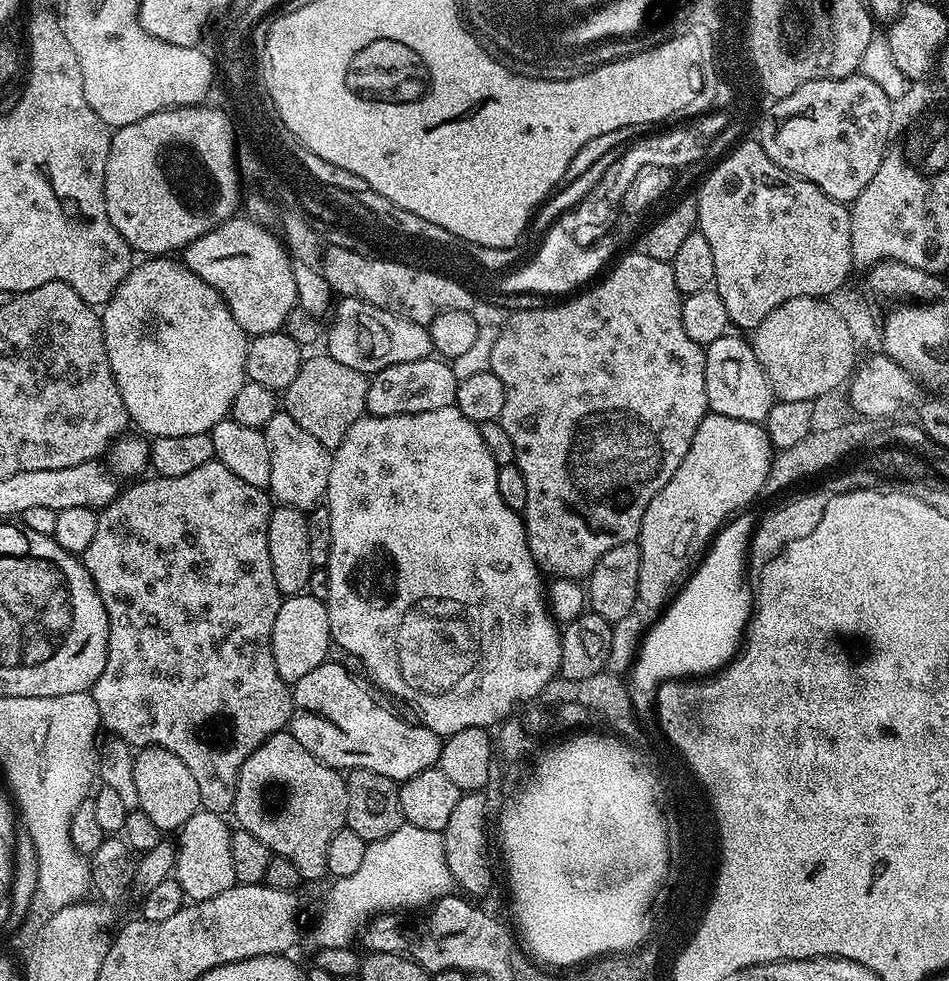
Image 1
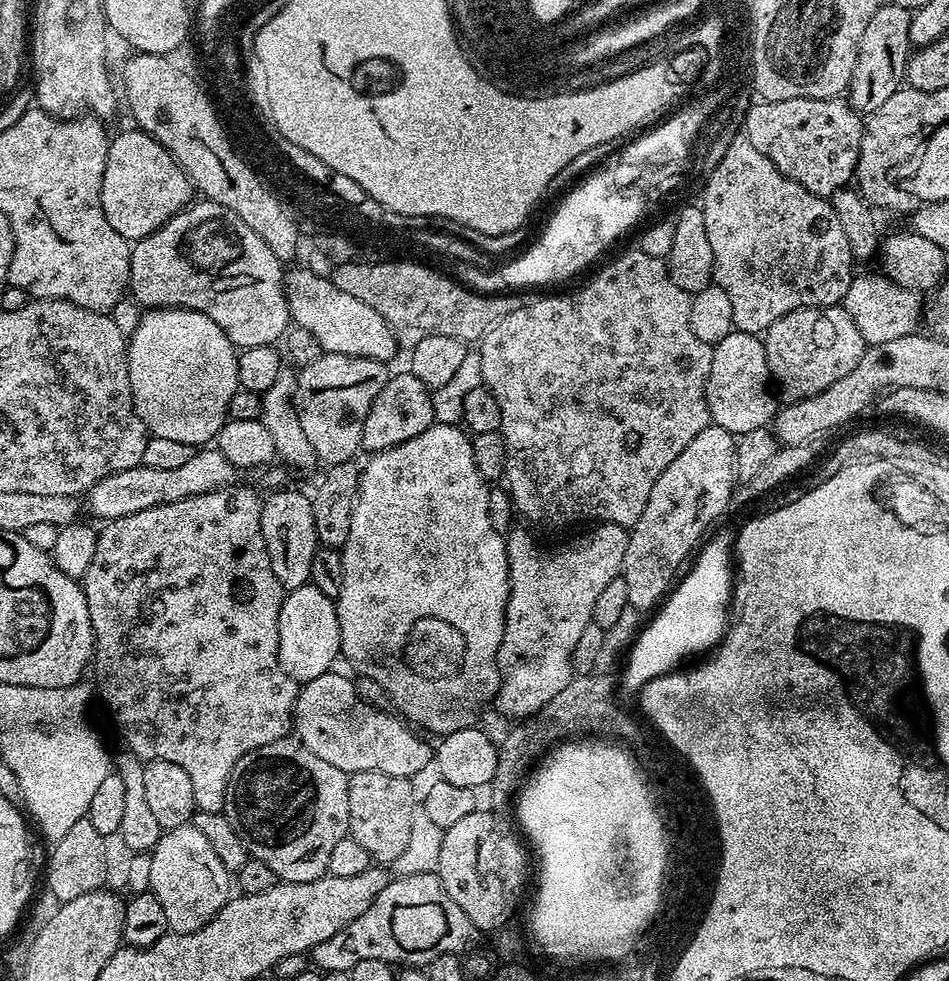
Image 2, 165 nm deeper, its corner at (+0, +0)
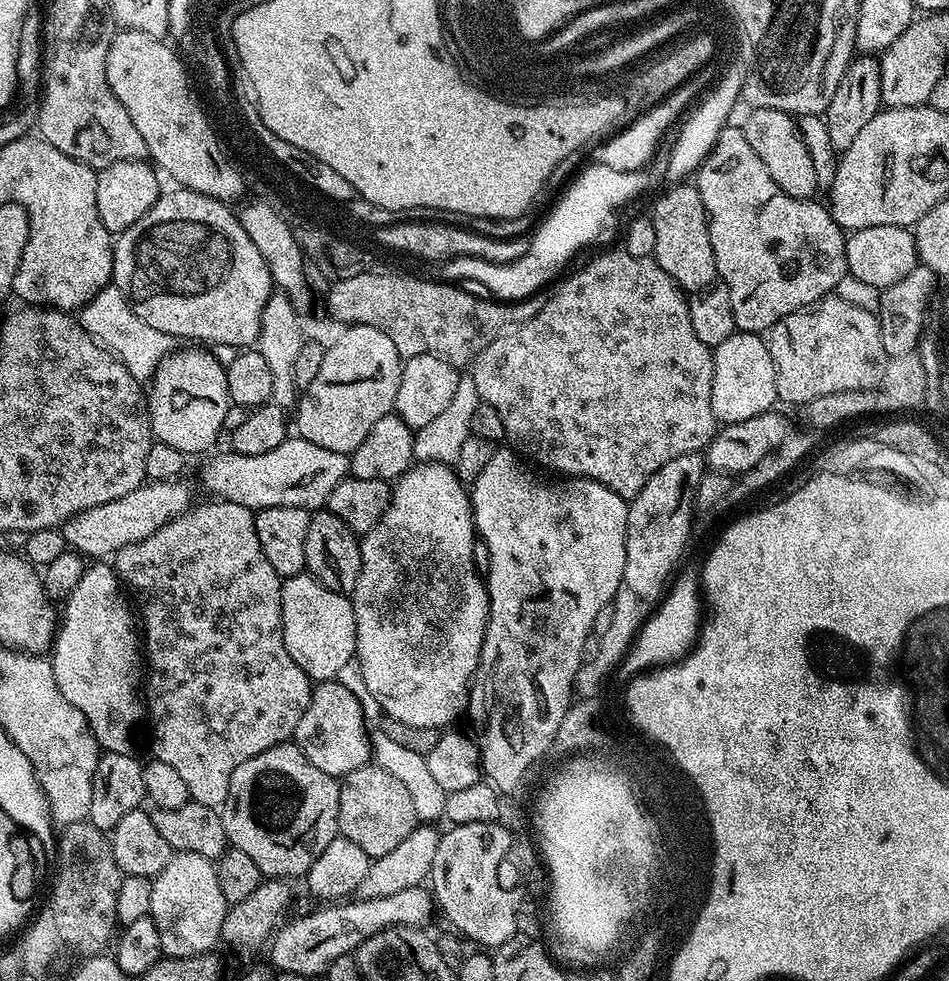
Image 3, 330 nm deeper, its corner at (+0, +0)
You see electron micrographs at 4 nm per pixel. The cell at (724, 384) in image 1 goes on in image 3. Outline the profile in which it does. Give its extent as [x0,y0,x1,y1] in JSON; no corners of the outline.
[710,332,777,425]

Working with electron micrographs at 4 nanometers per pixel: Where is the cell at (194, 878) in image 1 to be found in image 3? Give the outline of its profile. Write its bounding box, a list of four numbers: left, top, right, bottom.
[150,852,229,960]

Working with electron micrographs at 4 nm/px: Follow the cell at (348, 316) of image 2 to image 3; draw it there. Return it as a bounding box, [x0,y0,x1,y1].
[238,199,313,310]

